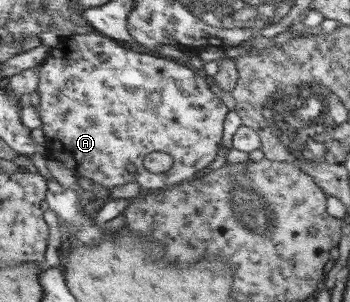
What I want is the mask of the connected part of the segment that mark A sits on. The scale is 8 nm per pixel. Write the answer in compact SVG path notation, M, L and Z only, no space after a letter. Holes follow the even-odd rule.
M89 29L60 37L59 44L49 49L37 73L40 102L35 109L39 113L44 143L49 150L45 156L53 157L58 165L74 175L92 179L107 190L130 182L137 182L140 189L180 185L208 168L220 152L224 120L230 110L212 92L208 80L198 76L196 68L182 66L156 53L134 52L122 41L95 34L93 29ZM155 152L172 154L173 167L165 175L150 172L145 167L146 158Z

